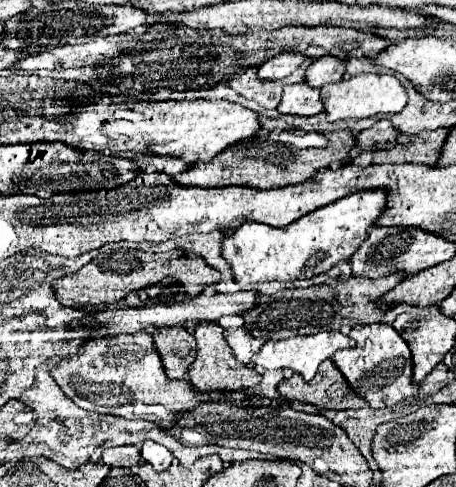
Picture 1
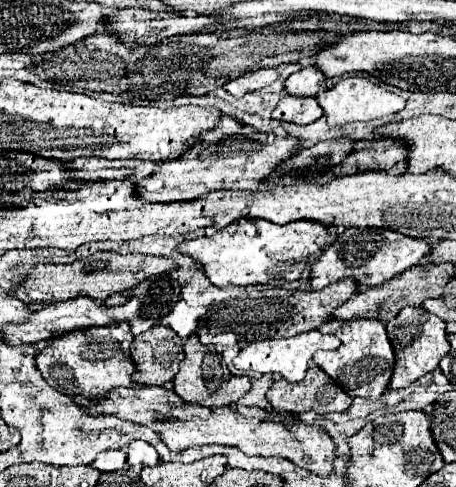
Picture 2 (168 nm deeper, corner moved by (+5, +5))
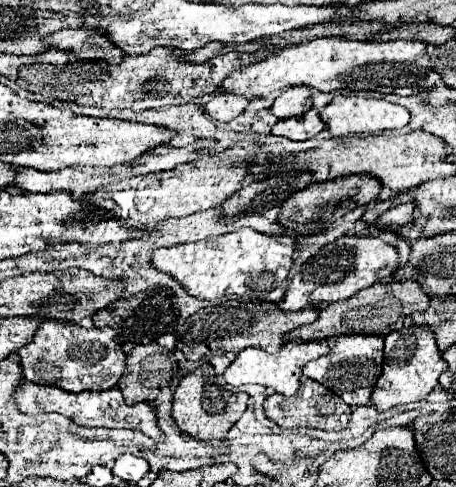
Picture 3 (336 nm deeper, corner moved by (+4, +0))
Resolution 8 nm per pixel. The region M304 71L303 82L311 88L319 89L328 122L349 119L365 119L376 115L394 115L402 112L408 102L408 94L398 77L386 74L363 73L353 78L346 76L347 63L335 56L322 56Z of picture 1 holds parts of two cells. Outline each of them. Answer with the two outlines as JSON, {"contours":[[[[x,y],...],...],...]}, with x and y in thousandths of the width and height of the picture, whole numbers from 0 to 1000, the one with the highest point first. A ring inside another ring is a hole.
{"contours":[[[[706,115],[667,146],[664,168],[689,183],[706,183],[715,172],[741,170],[759,160],[761,129],[735,115]]],[[[796,150],[774,160],[759,156],[741,170],[715,172],[700,183],[719,251],[765,244],[800,244],[825,236],[864,236],[882,230],[895,209],[895,193],[873,158],[846,152]]]]}

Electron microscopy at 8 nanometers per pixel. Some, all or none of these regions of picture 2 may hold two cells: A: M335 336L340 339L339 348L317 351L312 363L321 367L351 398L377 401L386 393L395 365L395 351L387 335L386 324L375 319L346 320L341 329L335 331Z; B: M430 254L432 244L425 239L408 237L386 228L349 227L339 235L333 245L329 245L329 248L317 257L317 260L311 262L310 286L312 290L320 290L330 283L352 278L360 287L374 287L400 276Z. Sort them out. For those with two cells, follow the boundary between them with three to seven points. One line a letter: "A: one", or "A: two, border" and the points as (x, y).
A: one
B: one

